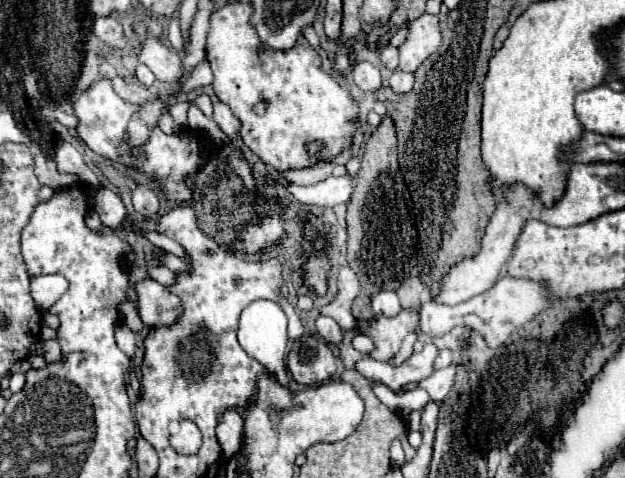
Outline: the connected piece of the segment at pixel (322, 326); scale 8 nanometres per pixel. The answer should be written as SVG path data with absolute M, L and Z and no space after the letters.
M320 315L318 319L316 319L316 329L318 329L318 333L328 341L328 343L340 343L342 341L342 333L340 333L340 327L338 327L338 323L332 319L332 317L324 317L324 315Z

